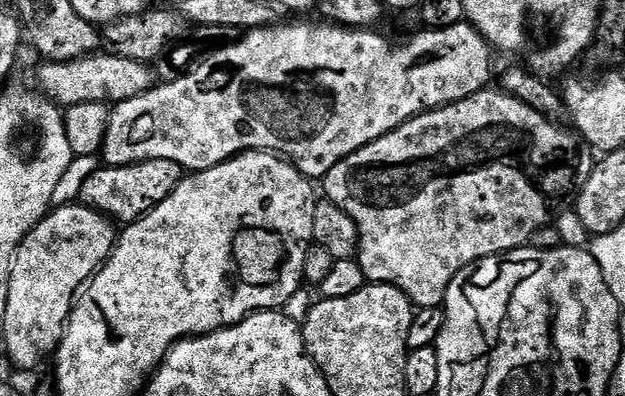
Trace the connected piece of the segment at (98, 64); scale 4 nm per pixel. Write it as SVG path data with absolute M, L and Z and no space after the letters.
M99 51L75 61L46 61L38 69L37 92L47 96L59 107L76 103L117 103L136 99L156 84L156 73L145 61L124 59L109 51Z

